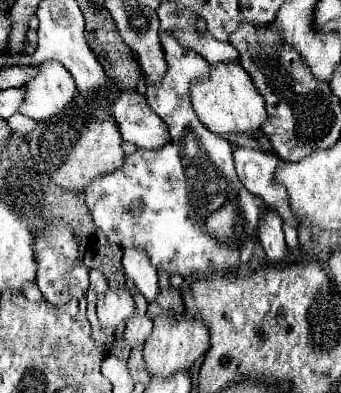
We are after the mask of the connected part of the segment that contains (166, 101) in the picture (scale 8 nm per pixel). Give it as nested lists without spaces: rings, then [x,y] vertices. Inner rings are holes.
[[[161,35],[161,45],[165,51],[165,61],[167,61],[167,75],[161,77],[157,83],[149,83],[147,87],[147,103],[149,107],[167,123],[169,127],[169,143],[163,145],[161,149],[137,149],[133,155],[125,157],[125,163],[119,171],[113,171],[109,175],[103,175],[103,179],[95,179],[93,183],[89,183],[89,187],[85,187],[85,201],[87,207],[91,211],[91,217],[95,221],[95,225],[105,233],[105,237],[119,245],[119,247],[139,247],[145,249],[149,253],[151,263],[159,269],[159,271],[167,271],[167,273],[179,273],[183,277],[191,277],[197,271],[205,271],[205,273],[213,273],[213,271],[221,271],[221,269],[233,269],[241,264],[247,263],[253,256],[253,247],[257,243],[257,227],[261,223],[261,213],[265,209],[265,203],[251,195],[239,181],[235,167],[233,167],[233,147],[229,145],[229,141],[213,131],[209,131],[195,115],[193,107],[191,107],[191,99],[189,99],[189,85],[195,79],[207,77],[209,73],[209,63],[205,59],[201,59],[201,55],[187,51],[185,47],[181,47],[179,43],[175,43],[175,39],[165,39],[165,35]],[[225,205],[235,205],[237,211],[237,221],[235,221],[235,233],[243,231],[245,241],[235,241],[233,237],[227,239],[217,239],[213,237],[207,227],[205,221],[207,217],[225,207]]]

